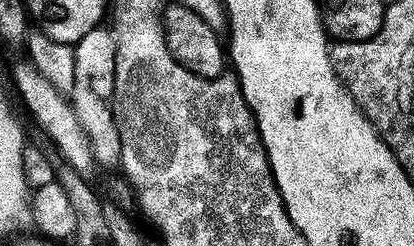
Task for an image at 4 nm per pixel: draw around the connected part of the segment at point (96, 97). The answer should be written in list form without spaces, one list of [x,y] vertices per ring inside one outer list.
[[[99,26],[75,43],[74,49],[74,88],[70,95],[72,107],[86,136],[90,136],[90,148],[94,148],[97,163],[101,167],[119,167],[122,140],[116,116],[116,35],[109,27]]]

